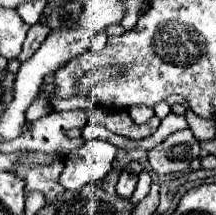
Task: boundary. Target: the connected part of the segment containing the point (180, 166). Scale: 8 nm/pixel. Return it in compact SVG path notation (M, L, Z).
M189 129L177 131L169 135L159 147L149 151L149 165L159 175L187 171L191 159L195 159L199 151L199 141Z

